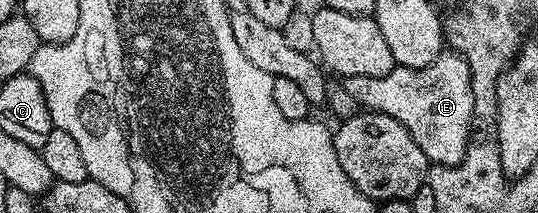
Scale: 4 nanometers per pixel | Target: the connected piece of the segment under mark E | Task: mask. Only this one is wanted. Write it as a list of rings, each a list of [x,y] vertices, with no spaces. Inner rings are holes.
[[[441,52],[426,68],[406,68],[395,66],[386,76],[350,76],[343,79],[343,83],[350,96],[354,96],[356,103],[364,110],[376,110],[386,116],[394,116],[410,136],[414,136],[414,144],[422,148],[429,163],[437,166],[457,166],[464,158],[464,153],[470,145],[468,133],[472,130],[472,113],[478,110],[474,88],[472,87],[472,73],[470,64],[460,54],[455,52]]]

